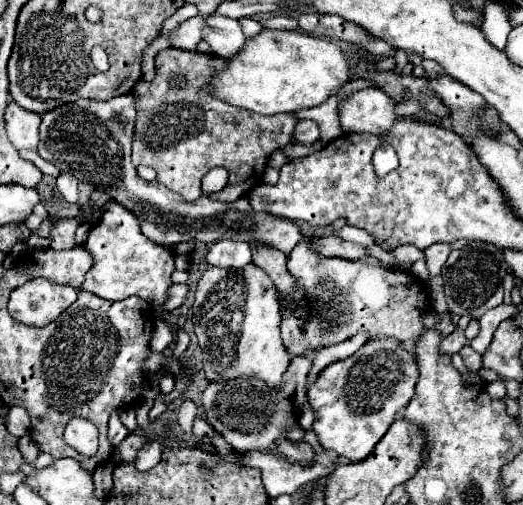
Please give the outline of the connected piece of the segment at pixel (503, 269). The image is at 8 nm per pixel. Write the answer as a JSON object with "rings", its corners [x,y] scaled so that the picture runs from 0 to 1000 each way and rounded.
{"rings":[[[939,487],[939,491],[866,495],[843,539],[851,554],[851,594],[855,594],[859,618],[920,630],[931,614],[954,606],[962,598],[966,543],[969,543],[969,523],[954,491]]]}

